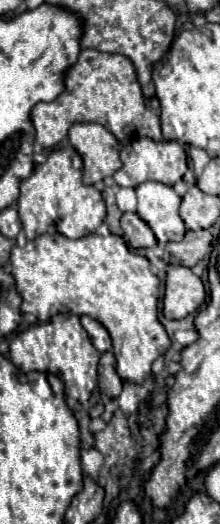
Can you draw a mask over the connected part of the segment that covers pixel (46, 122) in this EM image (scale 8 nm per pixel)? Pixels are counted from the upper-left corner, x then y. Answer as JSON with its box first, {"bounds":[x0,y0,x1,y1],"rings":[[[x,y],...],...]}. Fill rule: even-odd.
{"bounds":[32,49,162,149],"rings":[[[82,49],[76,65],[66,75],[66,91],[52,103],[38,103],[32,109],[32,123],[36,127],[36,143],[44,149],[58,145],[74,123],[100,123],[104,125],[122,145],[132,143],[140,137],[162,141],[160,119],[146,105],[134,63],[126,55],[102,53],[96,49]]]}

